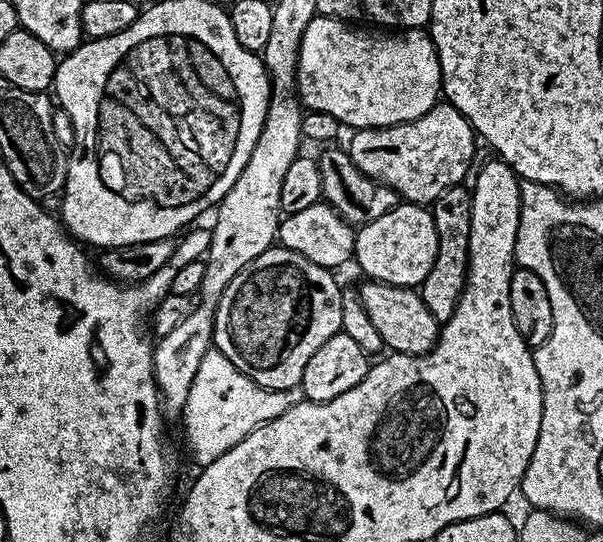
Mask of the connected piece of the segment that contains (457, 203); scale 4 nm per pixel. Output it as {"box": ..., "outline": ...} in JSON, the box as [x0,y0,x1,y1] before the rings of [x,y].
{"box":[419,185,471,324],"outline":[[[458,185],[447,189],[431,204],[435,229],[437,230],[437,252],[435,265],[431,265],[431,273],[421,282],[419,294],[423,305],[435,317],[437,324],[446,323],[453,315],[453,310],[461,290],[465,288],[465,268],[469,266],[469,218],[471,217],[471,191],[468,186]]]}

